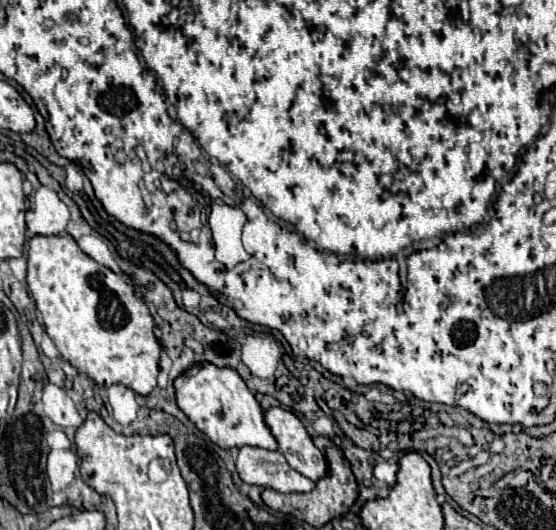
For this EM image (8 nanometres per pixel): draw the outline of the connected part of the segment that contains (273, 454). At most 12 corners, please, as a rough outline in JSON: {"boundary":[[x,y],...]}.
{"boundary":[[241,446],[243,482],[277,492],[309,492],[313,480],[277,450]]}

